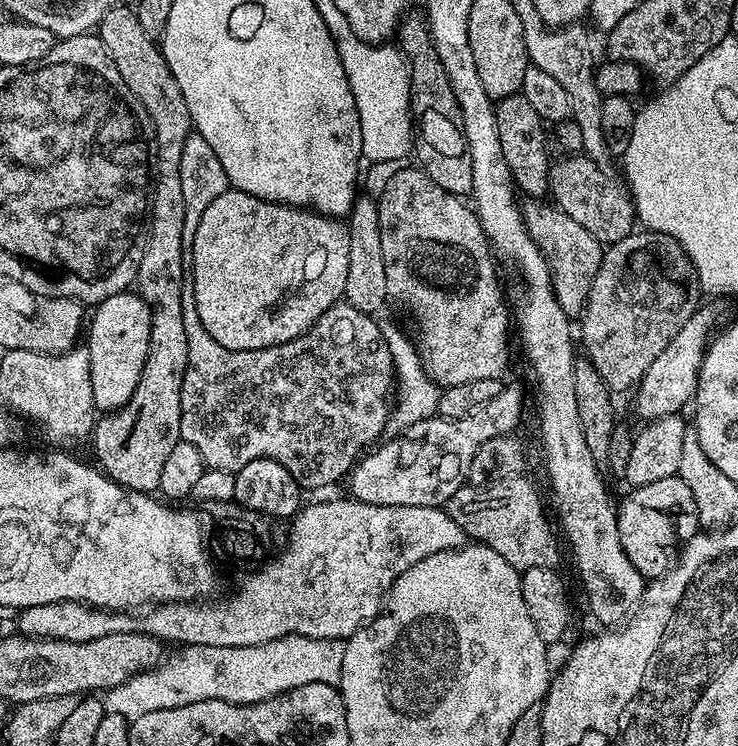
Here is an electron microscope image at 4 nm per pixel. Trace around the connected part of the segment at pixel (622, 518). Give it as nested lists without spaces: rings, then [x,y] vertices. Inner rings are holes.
[[[679,475],[633,487],[628,493],[624,501],[619,501],[616,513],[622,550],[626,550],[626,558],[634,562],[634,570],[638,570],[638,574],[646,578],[664,576],[676,563],[680,549],[700,528],[694,494],[690,494],[690,486],[686,486]]]

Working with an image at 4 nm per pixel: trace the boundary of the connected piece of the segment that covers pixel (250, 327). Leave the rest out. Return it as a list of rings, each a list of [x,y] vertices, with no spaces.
[[[229,190],[218,194],[206,206],[202,218],[198,218],[190,253],[190,300],[198,310],[202,326],[206,326],[206,334],[218,346],[235,352],[262,350],[298,338],[330,306],[341,303],[349,266],[350,234],[343,219]]]

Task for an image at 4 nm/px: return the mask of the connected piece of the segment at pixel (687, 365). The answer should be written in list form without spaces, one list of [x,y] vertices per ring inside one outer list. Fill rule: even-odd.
[[[697,308],[694,314],[690,314],[690,318],[686,318],[686,326],[682,326],[682,330],[678,330],[678,334],[670,338],[670,346],[666,346],[666,350],[662,350],[662,354],[658,354],[654,362],[650,362],[650,370],[642,374],[639,384],[634,389],[636,412],[642,421],[651,422],[662,419],[663,416],[675,416],[687,400],[689,403],[695,397],[704,353],[707,352],[709,343],[717,331],[716,319],[719,316],[720,312],[716,308]]]

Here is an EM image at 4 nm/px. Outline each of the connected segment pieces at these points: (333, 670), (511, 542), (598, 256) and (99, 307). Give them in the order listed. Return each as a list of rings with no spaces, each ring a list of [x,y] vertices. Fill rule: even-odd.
[[[287,636],[274,638],[274,642],[262,642],[262,646],[194,646],[189,644],[167,657],[149,672],[139,672],[126,682],[107,689],[103,697],[104,711],[110,714],[122,714],[131,722],[150,710],[170,710],[178,706],[190,706],[194,702],[221,700],[231,704],[257,704],[283,692],[294,690],[298,686],[310,686],[310,682],[324,682],[339,685],[342,674],[342,654],[345,641],[306,638],[305,636]]]
[[[521,474],[502,482],[460,488],[448,500],[446,511],[458,526],[462,526],[469,541],[498,550],[498,554],[517,570],[534,566],[556,568],[561,541],[558,536],[556,541],[552,533],[552,524],[544,513],[544,500],[539,490],[526,477]]]
[[[528,198],[523,201],[524,225],[530,238],[538,246],[538,250],[546,258],[548,269],[552,275],[552,289],[556,295],[558,306],[569,318],[576,318],[583,313],[588,303],[590,286],[602,266],[605,245],[586,226],[574,222],[570,214],[553,206],[540,198]]]
[[[129,290],[107,296],[95,305],[92,326],[87,327],[86,347],[90,358],[90,386],[94,386],[94,402],[101,413],[115,412],[124,408],[126,402],[138,390],[138,378],[146,366],[150,350],[150,330],[152,315],[150,306],[140,296],[139,291]]]

